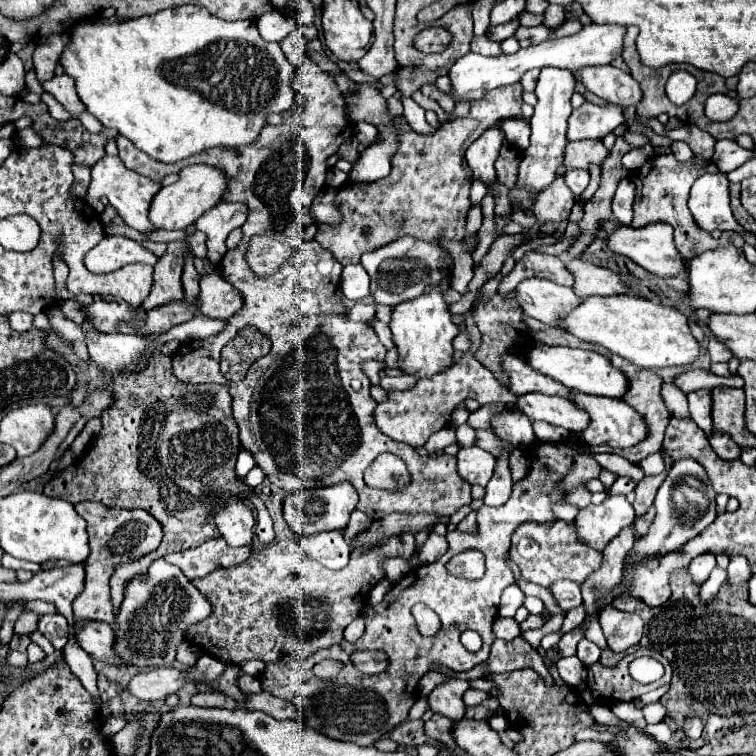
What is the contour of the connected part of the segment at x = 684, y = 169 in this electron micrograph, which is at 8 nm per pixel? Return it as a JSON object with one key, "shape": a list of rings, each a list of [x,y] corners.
{"shape":[[[669,154],[669,156],[663,156],[661,164],[657,164],[657,160],[653,160],[653,170],[643,180],[641,188],[637,188],[637,196],[635,196],[635,204],[633,204],[635,218],[633,218],[631,226],[633,228],[643,228],[643,226],[653,224],[653,222],[671,224],[673,230],[675,230],[675,246],[681,252],[681,256],[687,258],[687,260],[699,256],[705,250],[713,250],[717,246],[723,246],[725,242],[733,242],[741,250],[743,244],[745,244],[745,238],[741,238],[735,232],[725,232],[725,234],[721,234],[719,240],[711,238],[711,234],[707,234],[705,230],[701,230],[693,222],[693,216],[687,208],[687,198],[689,198],[689,190],[691,190],[693,182],[699,176],[703,176],[707,170],[709,170],[709,162],[707,160],[699,162],[697,158],[691,158],[689,162],[679,162],[673,154]]]}

